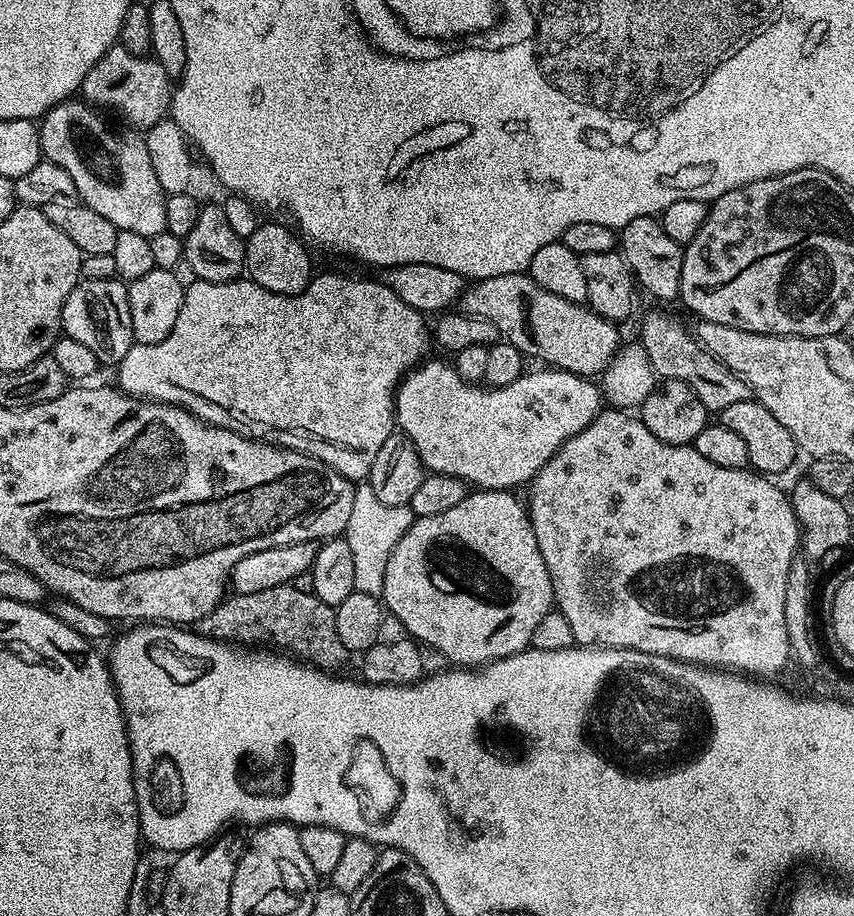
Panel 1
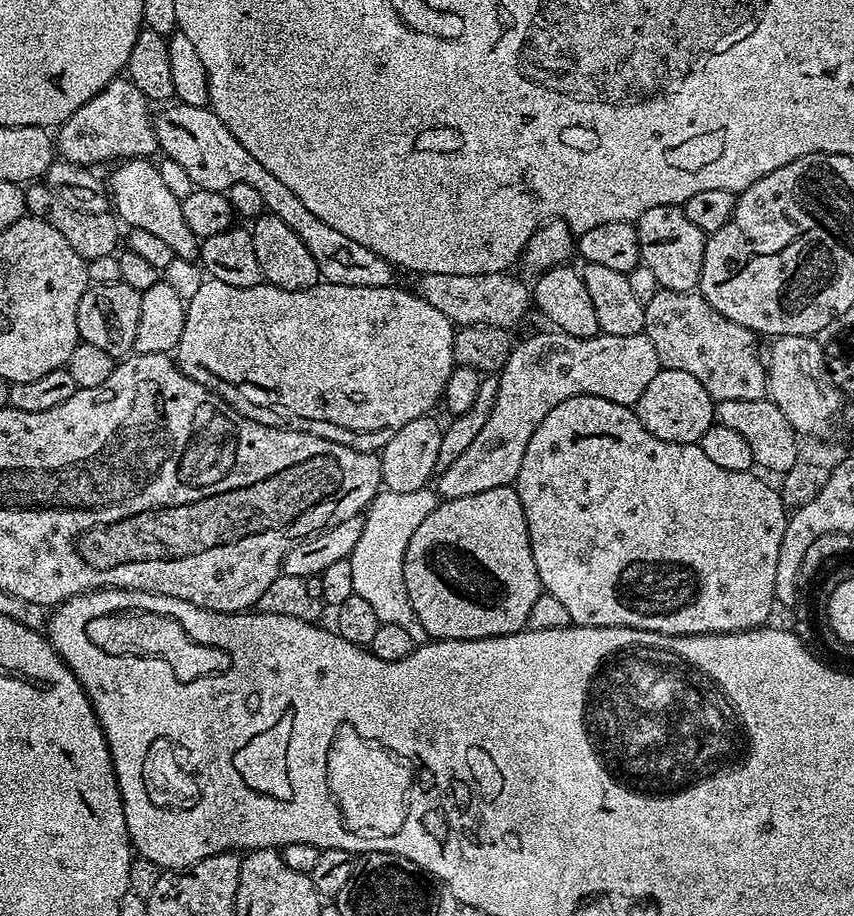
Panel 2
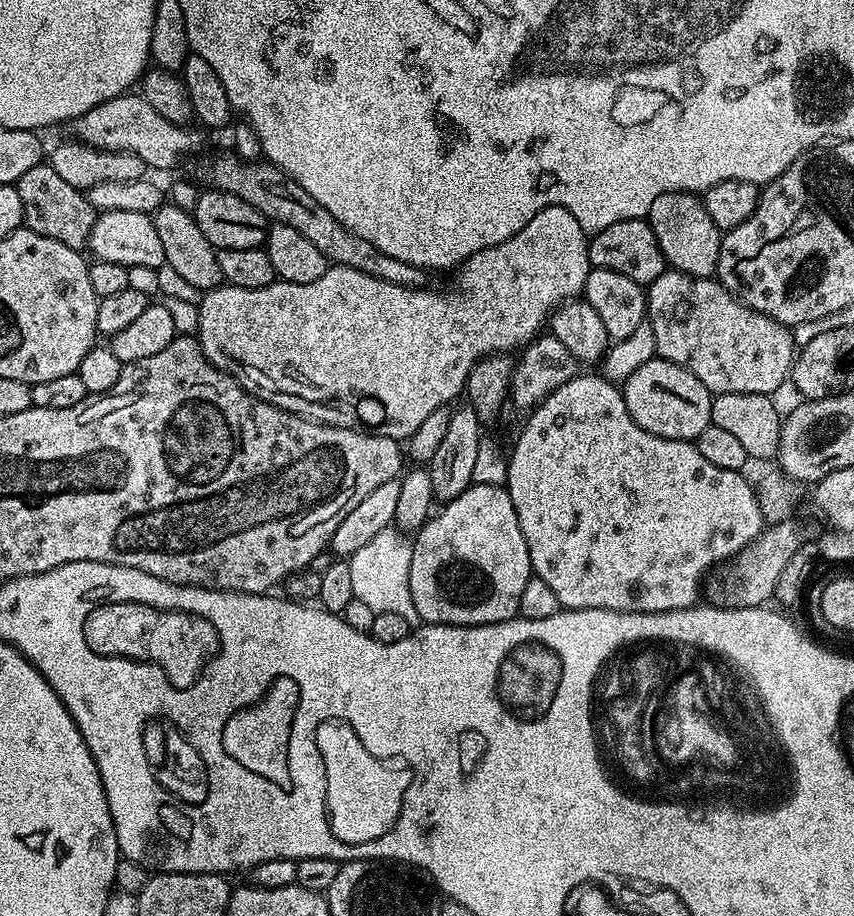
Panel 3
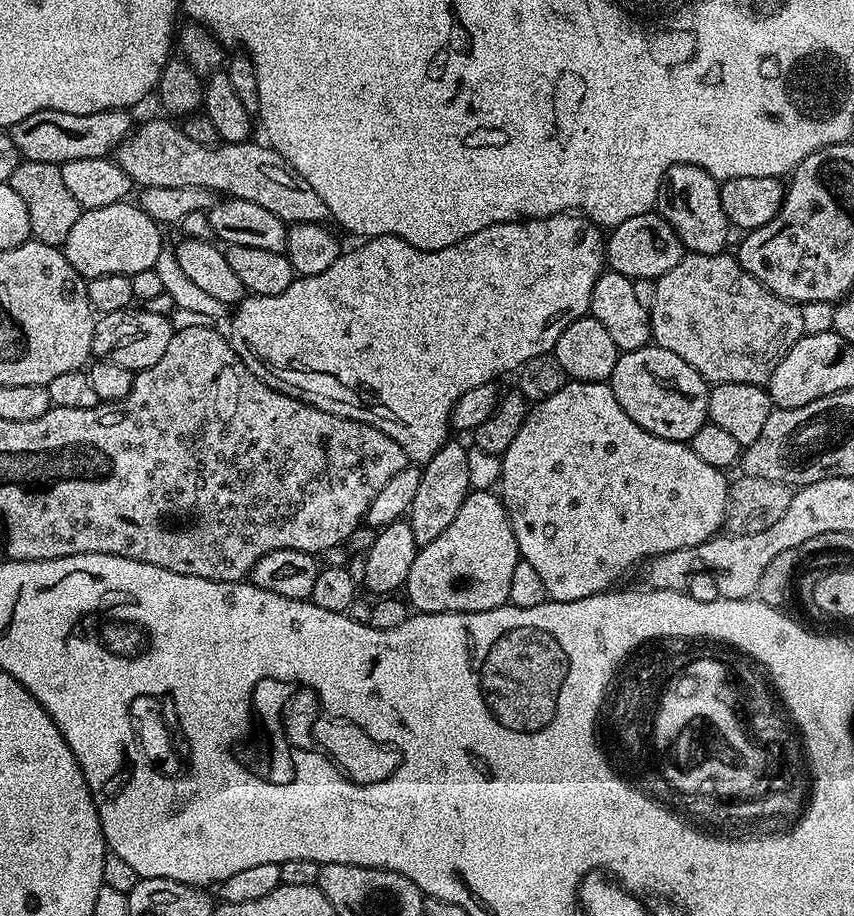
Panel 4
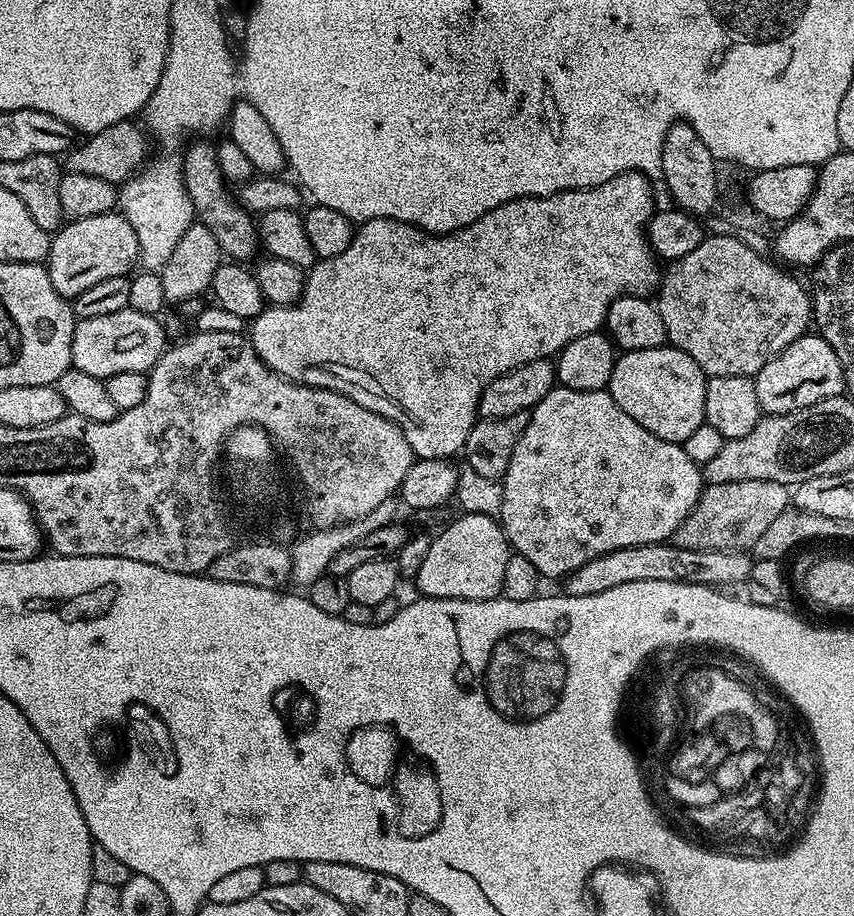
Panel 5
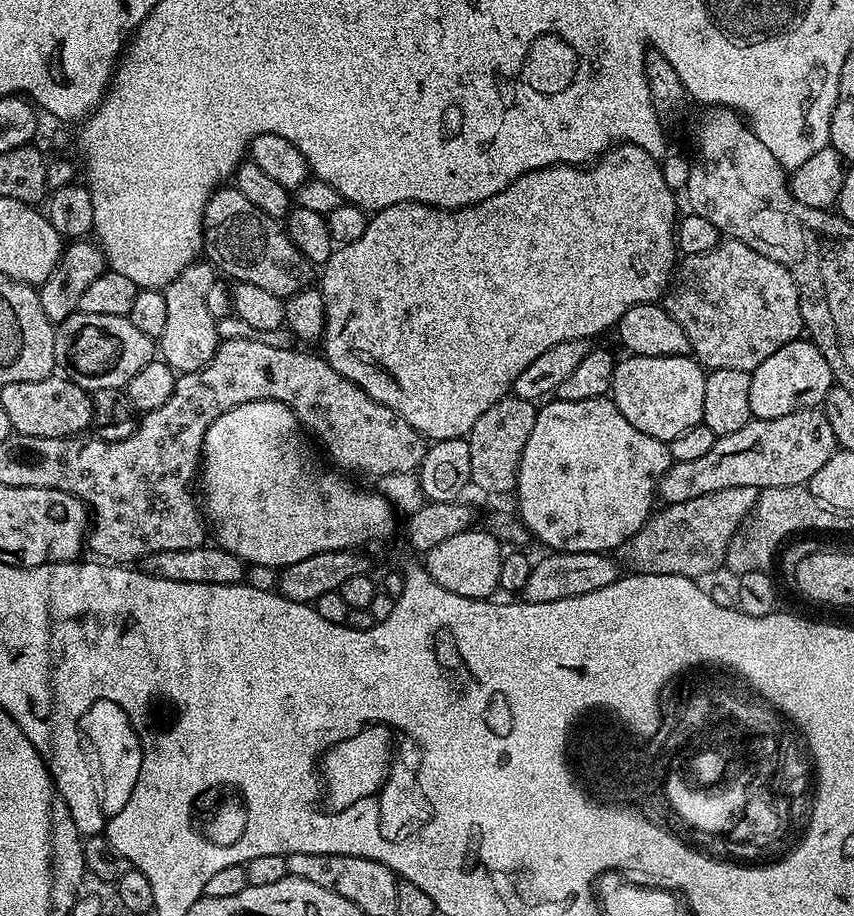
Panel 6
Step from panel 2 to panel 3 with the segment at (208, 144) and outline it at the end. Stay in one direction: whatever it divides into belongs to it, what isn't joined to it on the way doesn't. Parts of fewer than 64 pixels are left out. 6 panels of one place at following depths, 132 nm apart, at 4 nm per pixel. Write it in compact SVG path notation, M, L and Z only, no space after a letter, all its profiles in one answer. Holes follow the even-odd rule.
M132 95L115 96L94 106L94 110L86 110L86 114L71 121L71 135L80 143L100 148L104 152L133 152L152 170L172 168L179 160L186 159L191 152L196 152L203 146L203 131L195 132L192 126L175 124L162 118L162 114L157 114L154 106L150 106L143 95Z

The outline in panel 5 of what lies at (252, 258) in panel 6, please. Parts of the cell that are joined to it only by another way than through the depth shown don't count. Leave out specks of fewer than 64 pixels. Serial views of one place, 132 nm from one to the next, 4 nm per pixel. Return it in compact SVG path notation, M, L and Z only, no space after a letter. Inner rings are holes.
M195 139L183 149L181 172L188 197L199 223L214 234L222 252L235 261L246 262L255 254L256 248L258 252L260 246L257 223L251 213L245 211L233 197L230 198L225 178L217 164L215 145L204 140L207 139Z

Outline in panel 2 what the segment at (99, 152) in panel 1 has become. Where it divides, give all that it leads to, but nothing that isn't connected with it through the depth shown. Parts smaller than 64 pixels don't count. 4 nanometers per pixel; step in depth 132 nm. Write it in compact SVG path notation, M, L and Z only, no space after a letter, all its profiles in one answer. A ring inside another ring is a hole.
M151 159L126 160L115 165L110 179L110 204L115 215L129 229L141 228L149 234L162 238L166 246L170 246L173 257L177 260L195 261L200 255L201 237L186 226L186 218L182 218L180 200L166 187L162 174L158 174L156 164Z

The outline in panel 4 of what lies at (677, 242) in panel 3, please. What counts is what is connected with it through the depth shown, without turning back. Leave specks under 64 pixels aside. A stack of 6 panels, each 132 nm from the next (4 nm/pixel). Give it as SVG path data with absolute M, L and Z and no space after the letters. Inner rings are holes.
M675 164L666 170L660 183L655 211L678 234L688 252L698 254L718 254L729 246L730 225L726 210L722 210L720 197L721 181L714 179L706 170L693 164Z

